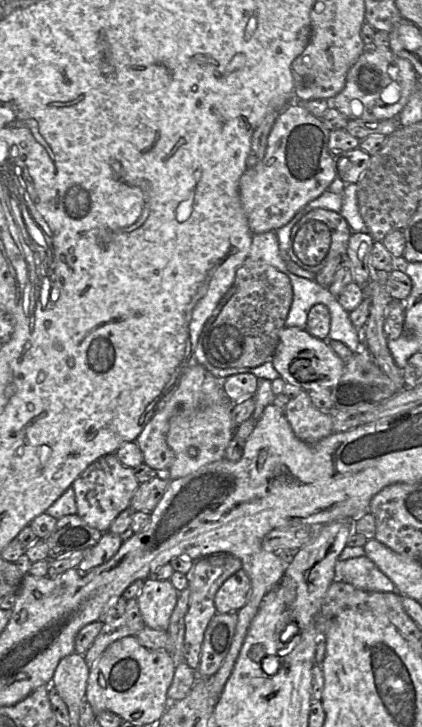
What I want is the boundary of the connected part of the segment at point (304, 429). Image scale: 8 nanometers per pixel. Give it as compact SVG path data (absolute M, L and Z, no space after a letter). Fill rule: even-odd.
M307 391L290 399L285 416L296 437L306 443L314 444L334 433L332 412L317 409Z

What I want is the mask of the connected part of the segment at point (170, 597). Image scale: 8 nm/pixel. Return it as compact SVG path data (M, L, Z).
M144 580L137 597L145 627L167 631L179 592L170 580Z

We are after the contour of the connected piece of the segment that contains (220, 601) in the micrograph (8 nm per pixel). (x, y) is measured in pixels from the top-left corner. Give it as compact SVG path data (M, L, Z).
M244 569L230 576L219 588L215 596L215 606L219 614L239 611L248 601L251 580Z

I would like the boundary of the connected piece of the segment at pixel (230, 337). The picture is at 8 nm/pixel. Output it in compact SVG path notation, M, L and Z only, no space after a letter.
M247 257L236 272L233 287L236 287L236 293L223 307L214 322L211 325L205 324L201 333L205 357L212 366L221 369L255 368L272 360L279 343L280 332L283 327L286 327L285 322L293 301L291 281L286 274L274 266Z

